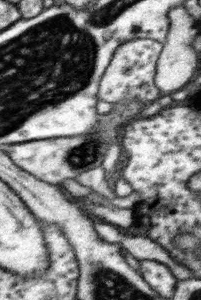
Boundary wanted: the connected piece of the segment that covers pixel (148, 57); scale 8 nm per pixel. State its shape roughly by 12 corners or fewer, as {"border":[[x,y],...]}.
{"border":[[124,42],[101,79],[100,102],[159,99],[154,84],[163,45]]}

